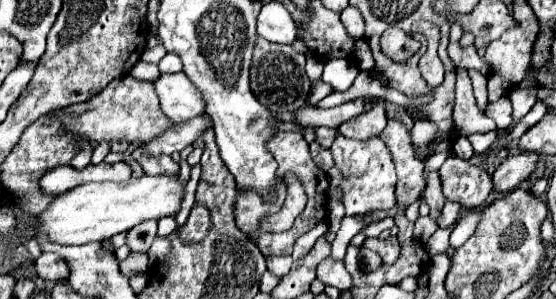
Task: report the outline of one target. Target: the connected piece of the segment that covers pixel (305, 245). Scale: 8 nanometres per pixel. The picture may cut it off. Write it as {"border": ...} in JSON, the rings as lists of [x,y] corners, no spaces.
{"border":[[[319,222],[317,224],[317,228],[313,228],[313,230],[309,230],[305,236],[301,236],[297,242],[295,242],[295,248],[293,248],[293,260],[297,260],[297,258],[303,258],[311,248],[313,248],[313,244],[317,242],[317,238],[321,238],[323,234],[327,232],[327,224],[323,222]]]}

